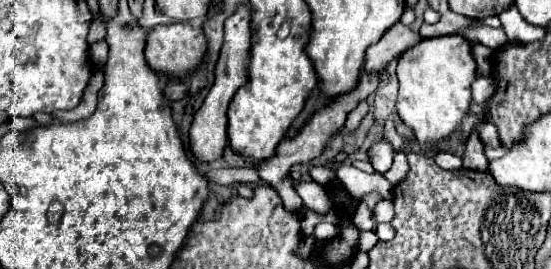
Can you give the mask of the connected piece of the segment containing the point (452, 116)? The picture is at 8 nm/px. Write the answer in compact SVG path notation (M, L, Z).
M461 35L431 37L407 49L397 63L399 97L397 113L401 121L413 129L423 151L429 151L441 139L449 137L471 107L471 85L477 79L477 65L471 53L471 43Z

